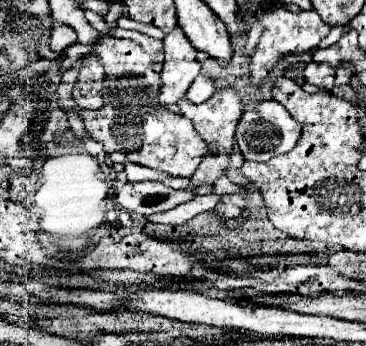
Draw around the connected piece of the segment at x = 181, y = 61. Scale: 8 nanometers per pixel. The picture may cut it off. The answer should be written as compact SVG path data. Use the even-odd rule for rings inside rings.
M180 28L172 30L164 38L164 70L162 70L162 90L158 102L162 106L174 106L190 88L200 72L200 62L196 60L196 50Z

